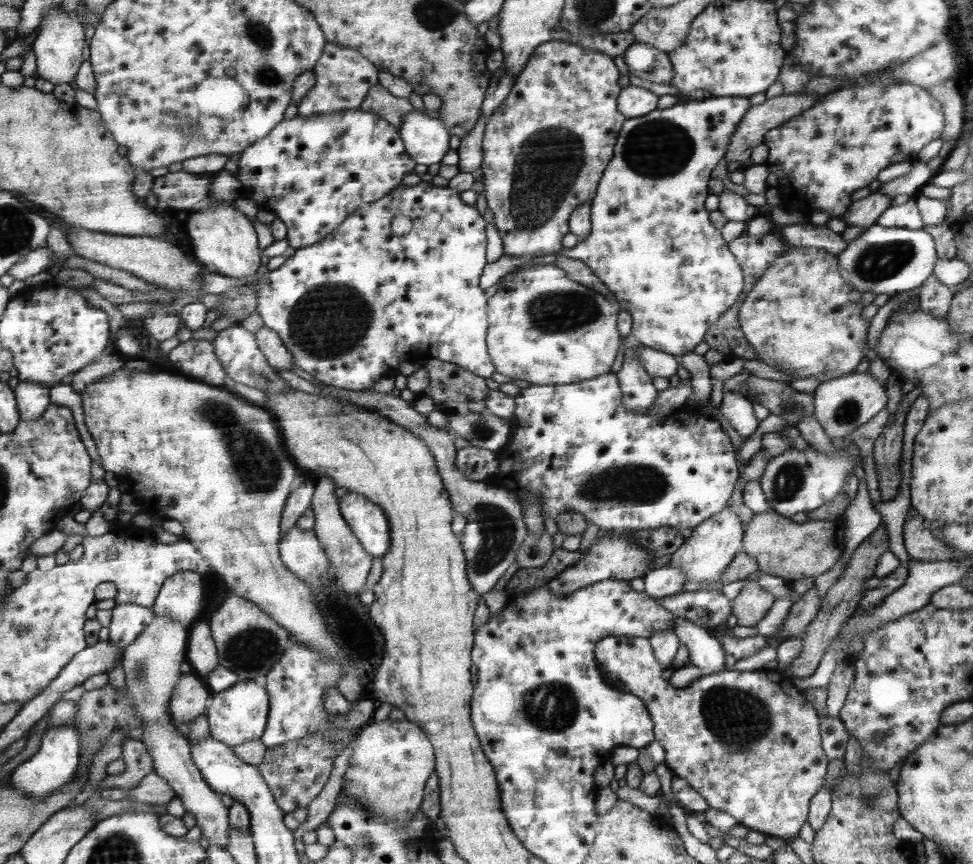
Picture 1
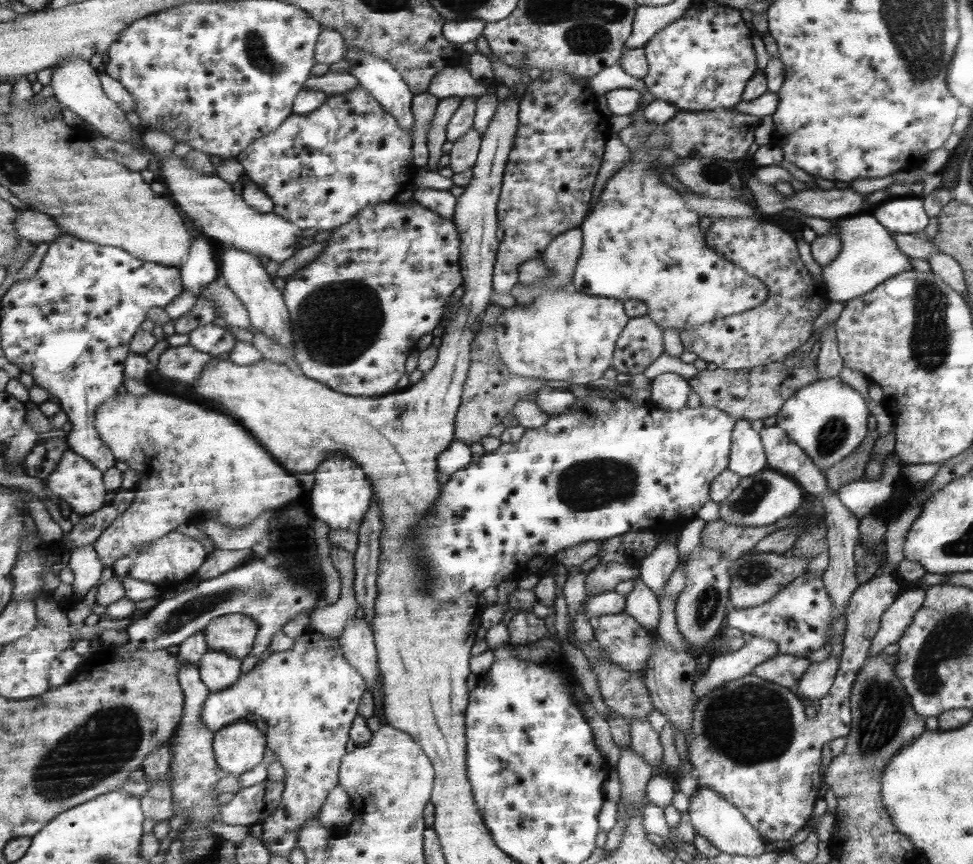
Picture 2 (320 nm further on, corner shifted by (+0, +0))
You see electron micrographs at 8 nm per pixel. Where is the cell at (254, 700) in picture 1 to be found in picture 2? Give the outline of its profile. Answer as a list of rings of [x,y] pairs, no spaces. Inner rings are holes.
[[[241,718],[215,733],[214,751],[225,774],[241,776],[263,762],[268,738],[257,726]]]

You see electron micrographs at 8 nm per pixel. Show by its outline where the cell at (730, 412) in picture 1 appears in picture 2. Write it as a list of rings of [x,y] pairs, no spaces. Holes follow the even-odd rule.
[[[738,420],[733,427],[727,468],[739,478],[755,475],[765,468],[759,434],[749,428],[749,420]]]

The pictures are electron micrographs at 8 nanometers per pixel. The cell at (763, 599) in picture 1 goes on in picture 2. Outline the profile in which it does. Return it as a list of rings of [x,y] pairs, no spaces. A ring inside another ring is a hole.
[[[745,552],[741,558],[731,562],[727,567],[729,575],[729,605],[730,608],[753,608],[768,603],[773,596],[788,587],[793,580],[804,575],[809,564],[807,558],[785,558],[782,554],[771,552]]]

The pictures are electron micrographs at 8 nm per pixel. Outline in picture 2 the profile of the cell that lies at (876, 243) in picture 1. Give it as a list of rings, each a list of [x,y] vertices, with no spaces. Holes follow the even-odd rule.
[[[858,214],[839,222],[841,252],[831,264],[822,268],[820,288],[833,302],[847,302],[873,290],[883,280],[900,272],[910,271],[912,266],[905,255],[897,250],[890,232],[870,214]]]

